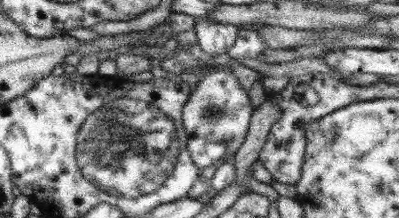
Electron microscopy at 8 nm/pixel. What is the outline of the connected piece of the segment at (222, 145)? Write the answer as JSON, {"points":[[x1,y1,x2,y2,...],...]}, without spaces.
{"points":[[216,68,213,73,207,73,203,79,195,85,192,93,189,93,186,104,182,107,182,126,187,137,187,150,193,164,198,169,208,165,218,165,224,155,235,153,237,147,244,142,248,131,248,123,252,113,252,107,247,99,246,92,241,89,240,79,236,79,230,70]]}

